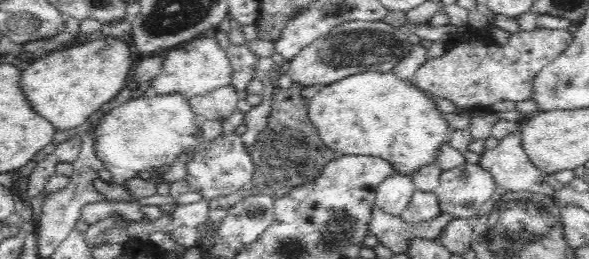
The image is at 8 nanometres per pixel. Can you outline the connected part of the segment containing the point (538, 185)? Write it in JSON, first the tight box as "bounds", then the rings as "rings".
{"bounds":[479,131,554,195],"rings":[[[522,131],[505,136],[493,149],[487,149],[481,155],[479,165],[489,171],[497,185],[507,191],[533,191],[554,195],[551,185],[542,182],[541,172],[528,159],[521,143]]]}

